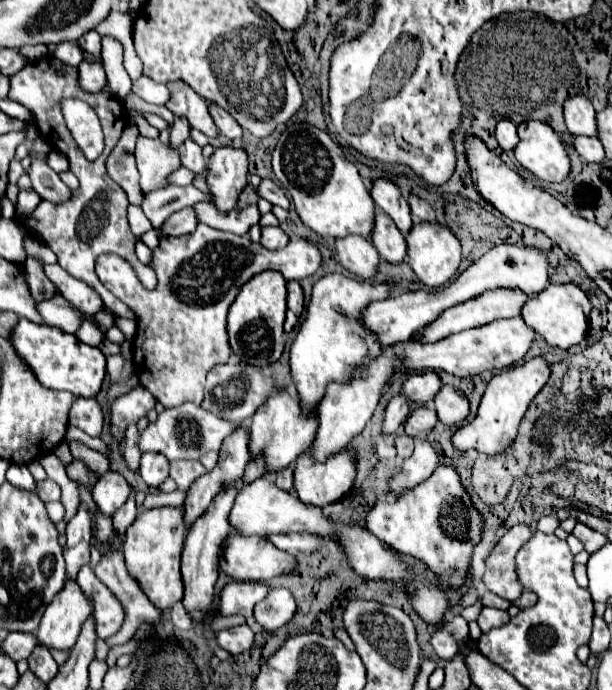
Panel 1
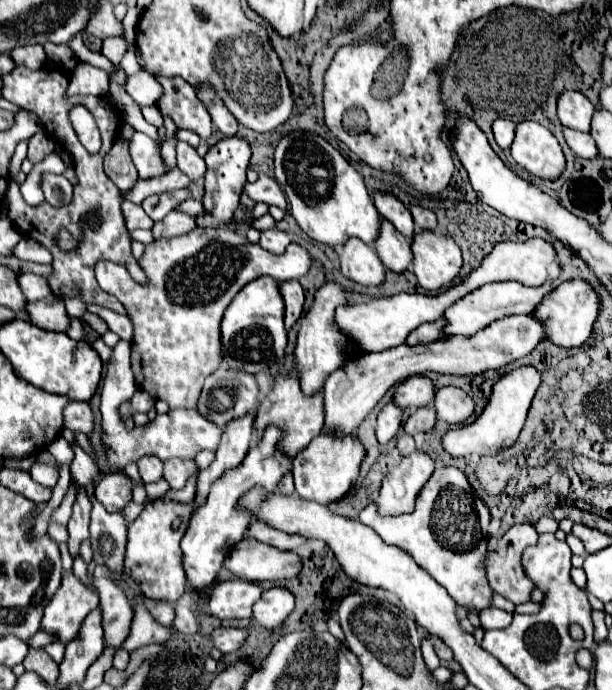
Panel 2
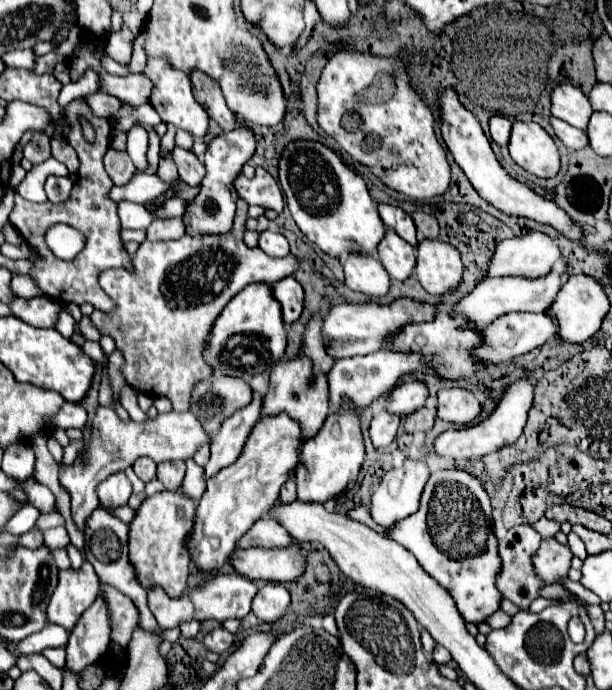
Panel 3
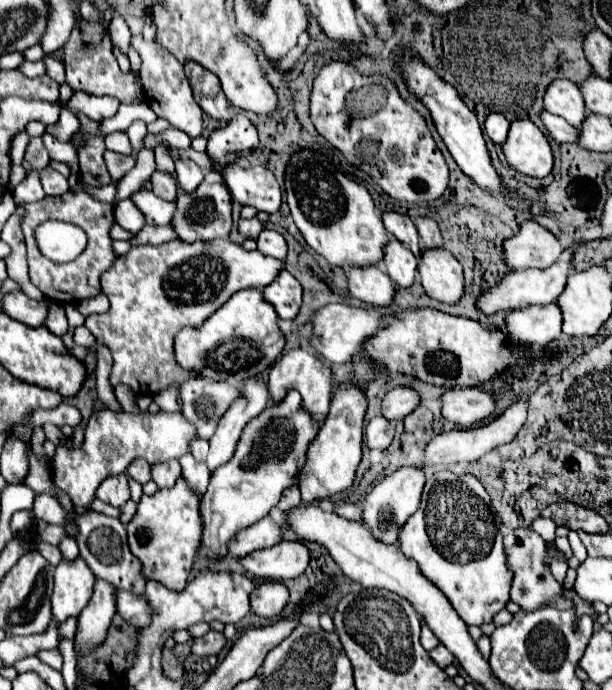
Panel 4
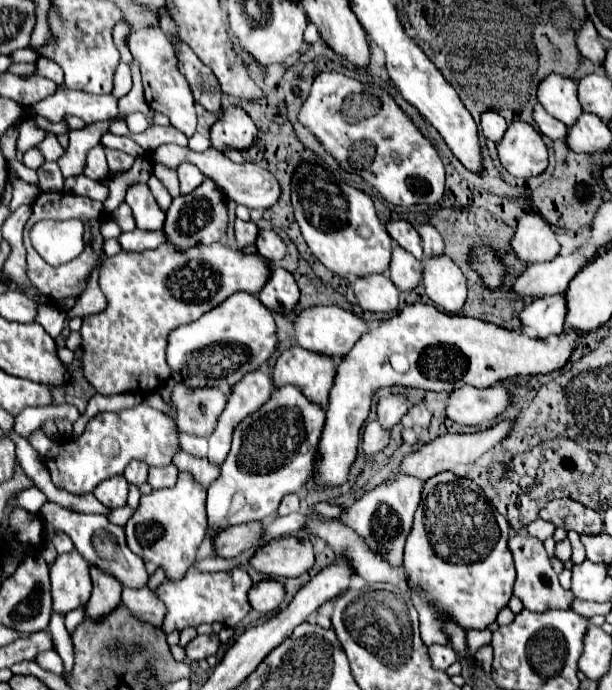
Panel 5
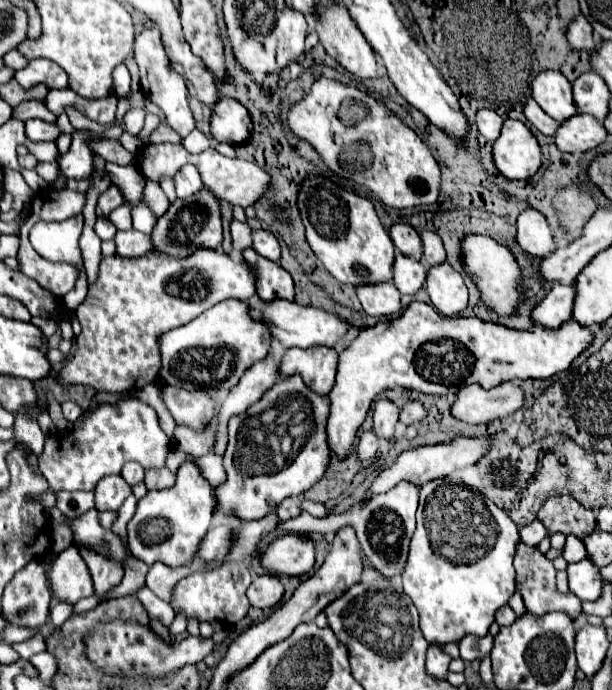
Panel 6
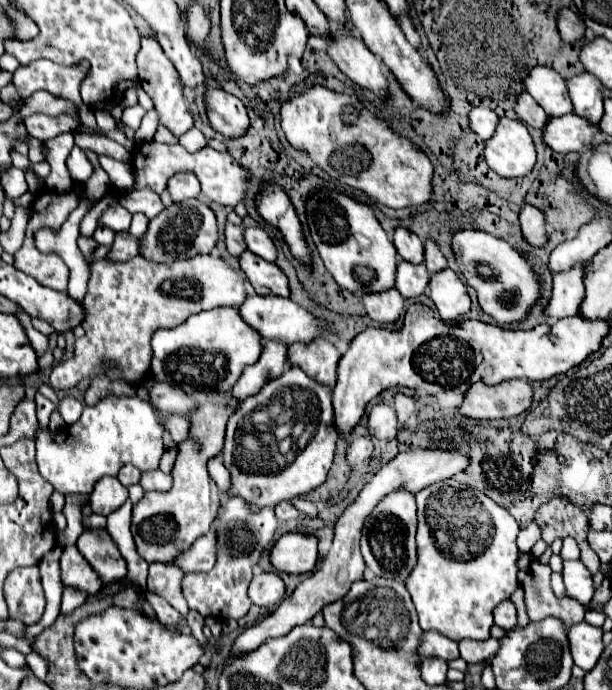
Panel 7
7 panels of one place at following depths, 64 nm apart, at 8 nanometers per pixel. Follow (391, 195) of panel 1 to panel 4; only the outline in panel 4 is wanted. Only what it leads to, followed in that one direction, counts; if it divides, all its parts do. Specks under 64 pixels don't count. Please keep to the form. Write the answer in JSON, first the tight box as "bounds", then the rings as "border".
{"bounds":[382,212,420,256],"border":[[[384,212],[382,214],[384,218],[384,226],[386,230],[398,238],[402,244],[406,244],[416,256],[420,256],[420,246],[418,246],[418,232],[416,232],[416,226],[410,218],[398,214],[398,212]]]}

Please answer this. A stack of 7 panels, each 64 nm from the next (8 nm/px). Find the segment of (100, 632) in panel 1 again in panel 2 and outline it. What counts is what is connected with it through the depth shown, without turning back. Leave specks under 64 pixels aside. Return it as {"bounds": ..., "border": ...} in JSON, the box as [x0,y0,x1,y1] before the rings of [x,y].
{"bounds":[74,558,132,646],"border":[[[80,558],[74,560],[74,574],[86,584],[94,586],[100,596],[100,610],[102,610],[102,628],[104,628],[104,640],[108,646],[120,646],[128,632],[130,632],[130,622],[132,622],[132,606],[128,598],[122,594],[116,584],[108,580],[94,580],[88,576],[88,564]]]}

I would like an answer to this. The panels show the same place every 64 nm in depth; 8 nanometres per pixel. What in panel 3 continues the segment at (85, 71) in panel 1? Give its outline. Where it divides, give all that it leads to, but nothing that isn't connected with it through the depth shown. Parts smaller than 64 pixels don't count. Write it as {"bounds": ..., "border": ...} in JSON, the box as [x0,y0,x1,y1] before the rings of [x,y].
{"bounds":[58,70,100,106],"border":[[[86,70],[78,80],[66,84],[62,88],[58,97],[59,104],[66,106],[68,102],[72,102],[76,96],[90,96],[94,92],[100,90],[100,74],[92,72],[92,70]]]}

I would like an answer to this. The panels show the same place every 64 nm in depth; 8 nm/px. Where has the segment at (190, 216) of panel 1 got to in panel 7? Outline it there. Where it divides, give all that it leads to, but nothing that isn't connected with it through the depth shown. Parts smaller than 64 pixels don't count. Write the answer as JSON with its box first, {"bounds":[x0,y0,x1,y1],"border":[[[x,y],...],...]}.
{"bounds":[108,232,140,262],"border":[[[116,232],[116,240],[112,244],[112,250],[110,250],[108,258],[124,262],[124,260],[130,260],[138,254],[140,254],[140,238],[132,236],[128,232]]]}

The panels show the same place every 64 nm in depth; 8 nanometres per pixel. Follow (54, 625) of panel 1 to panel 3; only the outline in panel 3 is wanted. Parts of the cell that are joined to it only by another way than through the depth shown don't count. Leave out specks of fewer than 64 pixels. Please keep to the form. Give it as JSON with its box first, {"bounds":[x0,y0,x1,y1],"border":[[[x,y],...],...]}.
{"bounds":[48,562,100,632],"border":[[[84,562],[80,570],[60,570],[58,588],[48,604],[48,624],[58,624],[66,632],[72,632],[80,616],[94,604],[100,594],[100,578],[92,570],[90,562]]]}

